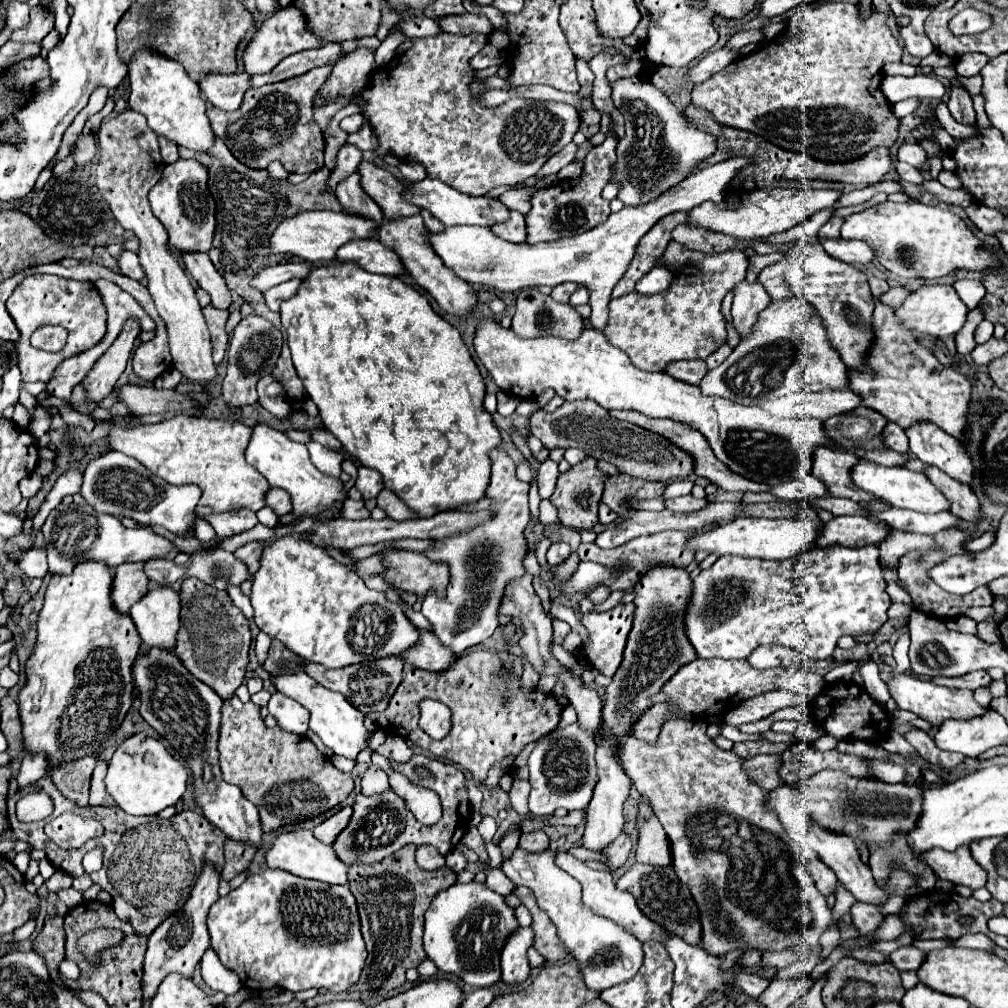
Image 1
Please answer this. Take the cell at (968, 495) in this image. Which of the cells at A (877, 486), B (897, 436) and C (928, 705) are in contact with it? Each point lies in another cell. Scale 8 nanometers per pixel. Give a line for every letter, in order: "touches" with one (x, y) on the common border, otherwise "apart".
A: touches (938, 489)
B: apart
C: apart

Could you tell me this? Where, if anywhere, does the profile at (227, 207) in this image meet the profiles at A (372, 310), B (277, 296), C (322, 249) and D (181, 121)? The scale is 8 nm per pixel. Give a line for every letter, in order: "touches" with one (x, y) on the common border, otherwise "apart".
A: touches (280, 320)
B: touches (267, 305)
C: touches (295, 215)
D: touches (198, 150)

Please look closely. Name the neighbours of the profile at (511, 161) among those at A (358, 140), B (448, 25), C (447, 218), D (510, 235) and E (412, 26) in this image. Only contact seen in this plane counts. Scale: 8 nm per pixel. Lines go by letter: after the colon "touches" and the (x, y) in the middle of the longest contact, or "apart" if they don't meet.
A: touches (373, 131)
B: touches (467, 33)
C: touches (455, 187)
D: apart
E: touches (429, 36)

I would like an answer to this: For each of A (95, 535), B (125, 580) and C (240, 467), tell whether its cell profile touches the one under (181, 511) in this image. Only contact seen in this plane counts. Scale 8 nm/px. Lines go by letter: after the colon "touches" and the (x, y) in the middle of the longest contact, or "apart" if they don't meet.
A: touches (102, 512)
B: apart
C: touches (160, 476)

